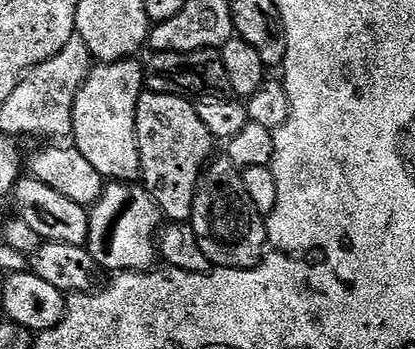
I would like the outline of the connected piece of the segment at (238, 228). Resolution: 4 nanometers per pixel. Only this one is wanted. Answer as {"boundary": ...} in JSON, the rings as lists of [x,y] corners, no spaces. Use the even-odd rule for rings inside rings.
{"boundary":[[[226,156],[218,158],[205,169],[196,185],[190,225],[199,248],[213,267],[240,268],[236,266],[242,265],[256,250],[260,226],[252,215],[252,202],[248,199],[247,188],[244,187],[245,175]]]}

